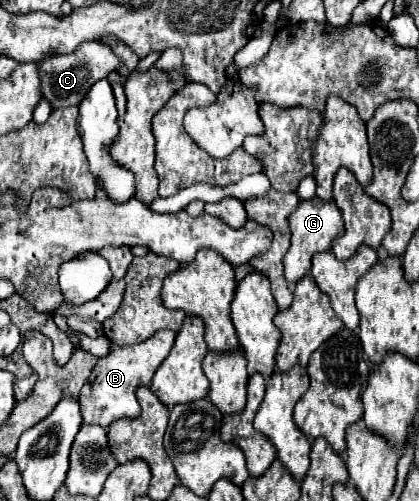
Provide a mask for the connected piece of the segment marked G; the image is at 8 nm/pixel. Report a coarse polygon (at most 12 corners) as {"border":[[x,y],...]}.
{"border":[[302,200],[290,214],[284,260],[290,288],[312,256],[344,234],[334,200]]}

